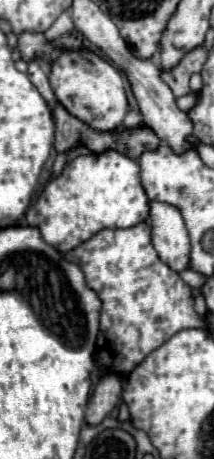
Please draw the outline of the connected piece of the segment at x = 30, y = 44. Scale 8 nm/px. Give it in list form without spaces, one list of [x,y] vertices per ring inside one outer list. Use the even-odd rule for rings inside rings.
[[[22,33],[22,35],[18,37],[18,51],[20,51],[20,55],[24,57],[24,61],[28,61],[28,63],[30,63],[30,61],[34,59],[34,53],[36,53],[38,49],[48,51],[46,61],[50,61],[52,45],[44,39],[44,35],[42,35],[42,33]]]

